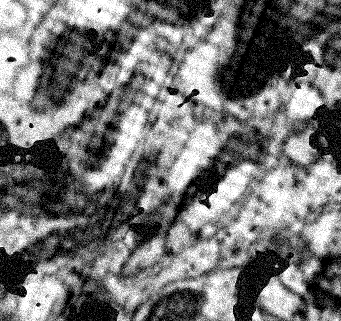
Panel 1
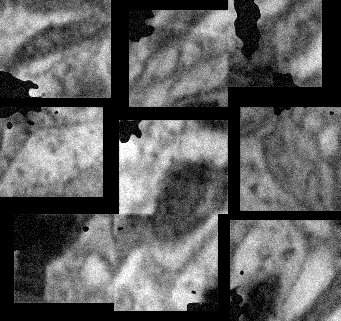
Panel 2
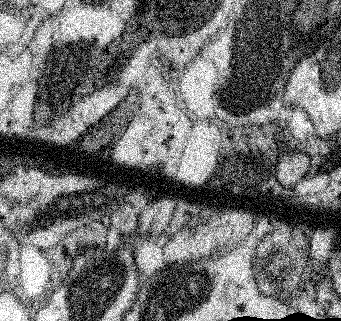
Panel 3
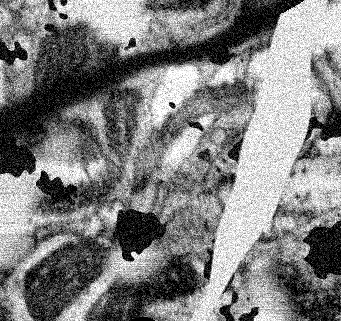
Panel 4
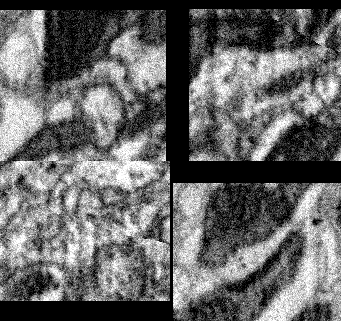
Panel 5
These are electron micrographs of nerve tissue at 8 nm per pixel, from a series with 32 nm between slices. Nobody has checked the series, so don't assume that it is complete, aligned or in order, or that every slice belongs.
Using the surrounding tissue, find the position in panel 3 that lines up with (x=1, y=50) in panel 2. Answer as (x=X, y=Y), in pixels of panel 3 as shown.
(x=13, y=219)

